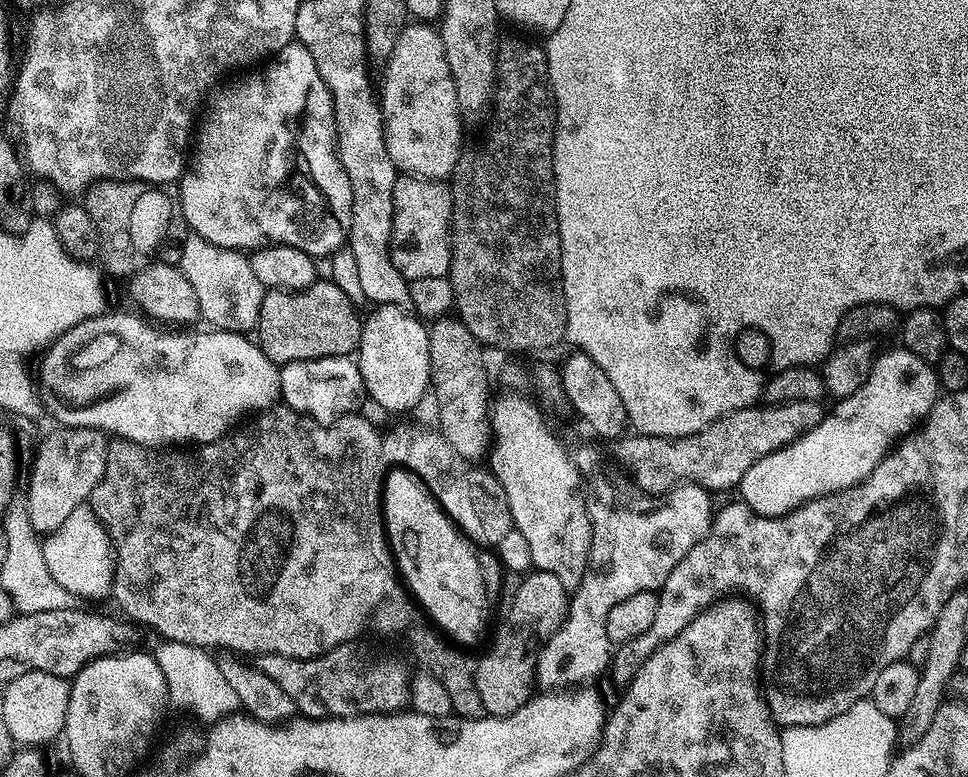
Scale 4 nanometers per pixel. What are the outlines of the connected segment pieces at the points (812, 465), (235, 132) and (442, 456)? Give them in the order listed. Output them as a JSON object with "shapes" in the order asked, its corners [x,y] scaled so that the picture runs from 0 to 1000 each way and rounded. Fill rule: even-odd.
{"shapes":[[[[933,450],[906,457],[895,492],[882,507],[867,516],[865,525],[852,533],[843,551],[813,577],[783,589],[767,610],[763,642],[784,664],[810,664],[834,644],[880,628],[894,618],[924,573],[954,542],[968,514],[969,490],[964,470]]],[[[308,54],[296,57],[291,59],[291,64],[287,64],[285,71],[280,73],[268,90],[260,90],[255,95],[245,98],[248,98],[245,103],[238,104],[232,113],[224,112],[214,125],[213,138],[210,140],[211,151],[208,154],[206,151],[201,161],[200,179],[196,185],[196,205],[184,233],[184,241],[186,241],[185,277],[186,273],[190,277],[191,286],[198,292],[195,295],[201,302],[213,306],[215,311],[221,311],[223,317],[230,319],[262,322],[276,314],[281,317],[294,314],[312,322],[317,329],[323,332],[342,331],[343,326],[354,318],[360,308],[364,279],[364,246],[362,245],[362,229],[357,229],[357,219],[346,197],[347,153],[343,140],[343,122],[337,106],[333,106],[333,95],[329,95],[329,85],[324,85],[324,75],[320,75],[320,64],[316,64],[316,59]]],[[[417,546],[405,556],[405,568],[395,565],[393,596],[412,600],[428,609],[439,625],[446,629],[446,640],[470,673],[471,678],[492,703],[511,703],[519,691],[531,683],[527,646],[523,646],[523,631],[513,620],[507,606],[499,607],[496,600],[476,589],[472,582],[461,579],[454,555],[433,551],[430,546]]]]}

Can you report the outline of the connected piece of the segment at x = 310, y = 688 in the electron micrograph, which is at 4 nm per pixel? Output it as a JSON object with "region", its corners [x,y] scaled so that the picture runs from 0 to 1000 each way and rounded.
{"region":[[[361,826],[341,837],[332,844],[319,849],[295,847],[287,842],[270,844],[267,858],[276,870],[283,873],[295,893],[300,893],[306,905],[306,915],[314,924],[335,924],[345,921],[381,921],[383,916],[411,916],[421,906],[421,882],[424,865],[420,865],[409,849],[392,849],[388,844],[379,844],[367,828]]]}

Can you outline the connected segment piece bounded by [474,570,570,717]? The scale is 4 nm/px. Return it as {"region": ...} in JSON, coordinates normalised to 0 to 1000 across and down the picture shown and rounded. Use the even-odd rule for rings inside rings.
{"region":[[[550,734],[538,746],[541,748],[533,757],[533,768],[525,782],[525,794],[518,801],[504,840],[490,855],[494,893],[501,918],[506,921],[531,919],[531,914],[550,900],[550,884],[556,880],[554,855],[558,838],[587,793],[589,762],[581,754],[581,749],[576,749],[576,744],[572,744],[572,739]]]}

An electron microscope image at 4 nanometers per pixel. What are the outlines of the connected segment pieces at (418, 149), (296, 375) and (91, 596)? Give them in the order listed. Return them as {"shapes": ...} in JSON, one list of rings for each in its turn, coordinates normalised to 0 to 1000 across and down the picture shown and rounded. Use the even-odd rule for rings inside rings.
{"shapes":[[[[442,28],[418,31],[415,44],[411,44],[411,54],[407,54],[407,69],[403,69],[395,93],[397,93],[397,124],[395,121],[397,181],[403,198],[403,208],[407,208],[410,223],[434,227],[438,232],[462,233],[477,194],[477,184],[475,185],[477,140],[469,116],[465,80],[461,80],[461,64],[457,64],[454,40]]],[[[358,458],[305,463],[289,474],[289,508],[292,519],[326,541],[330,546],[344,546],[349,538],[365,534],[377,514],[376,493],[371,467]]],[[[94,653],[75,654],[61,677],[44,691],[43,709],[52,739],[56,739],[56,749],[69,759],[71,768],[88,767],[91,772],[99,772],[115,763],[118,701]]]]}

